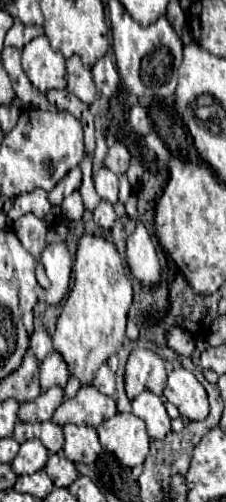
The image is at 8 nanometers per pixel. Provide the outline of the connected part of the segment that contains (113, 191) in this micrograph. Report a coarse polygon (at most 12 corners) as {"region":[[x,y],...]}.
{"region":[[106,167],[94,175],[102,199],[118,203],[118,175]]}

